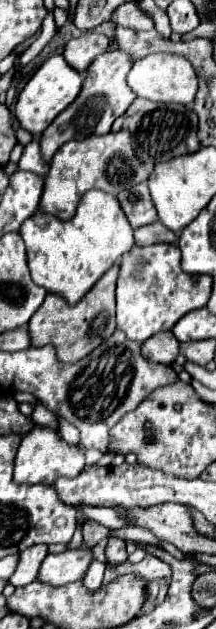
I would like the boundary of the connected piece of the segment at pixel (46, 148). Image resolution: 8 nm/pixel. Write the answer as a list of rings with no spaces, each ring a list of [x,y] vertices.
[[[122,50],[104,52],[94,60],[94,64],[90,64],[90,68],[86,70],[86,78],[84,78],[78,98],[66,110],[62,110],[62,114],[58,114],[58,118],[54,118],[54,122],[40,136],[40,154],[42,154],[44,162],[50,162],[54,152],[70,140],[86,140],[90,136],[110,132],[112,122],[120,114],[124,114],[124,110],[136,98],[134,92],[130,90],[130,86],[126,84],[130,66],[132,66],[132,60]]]

